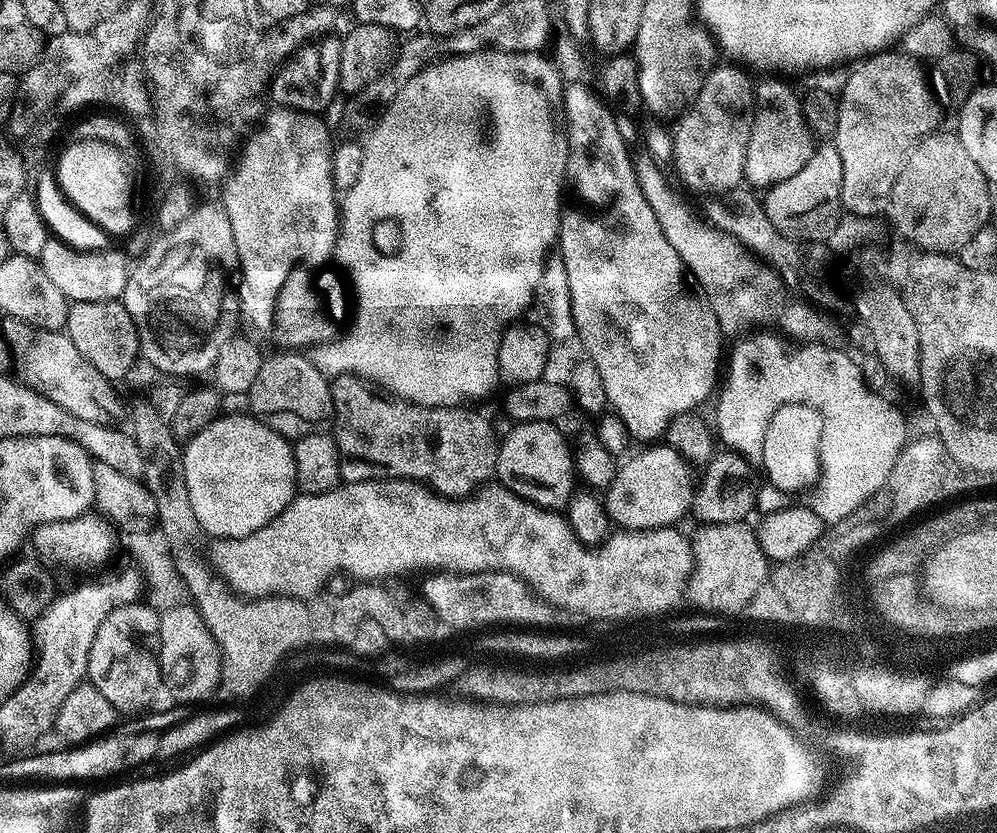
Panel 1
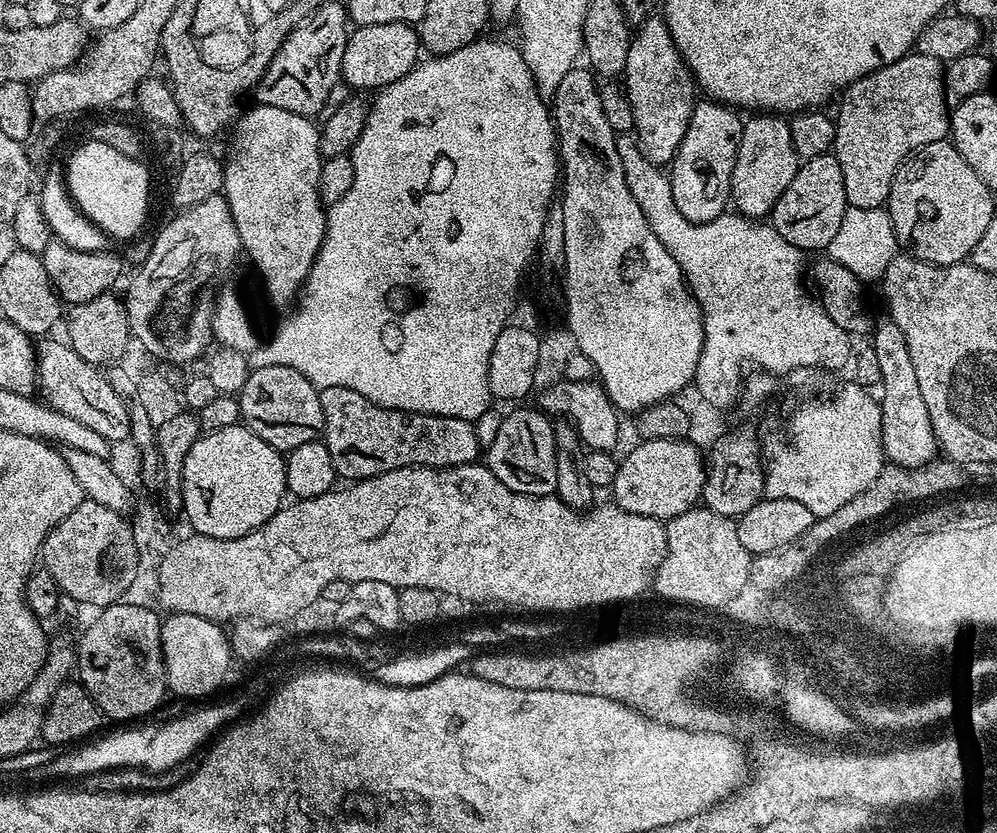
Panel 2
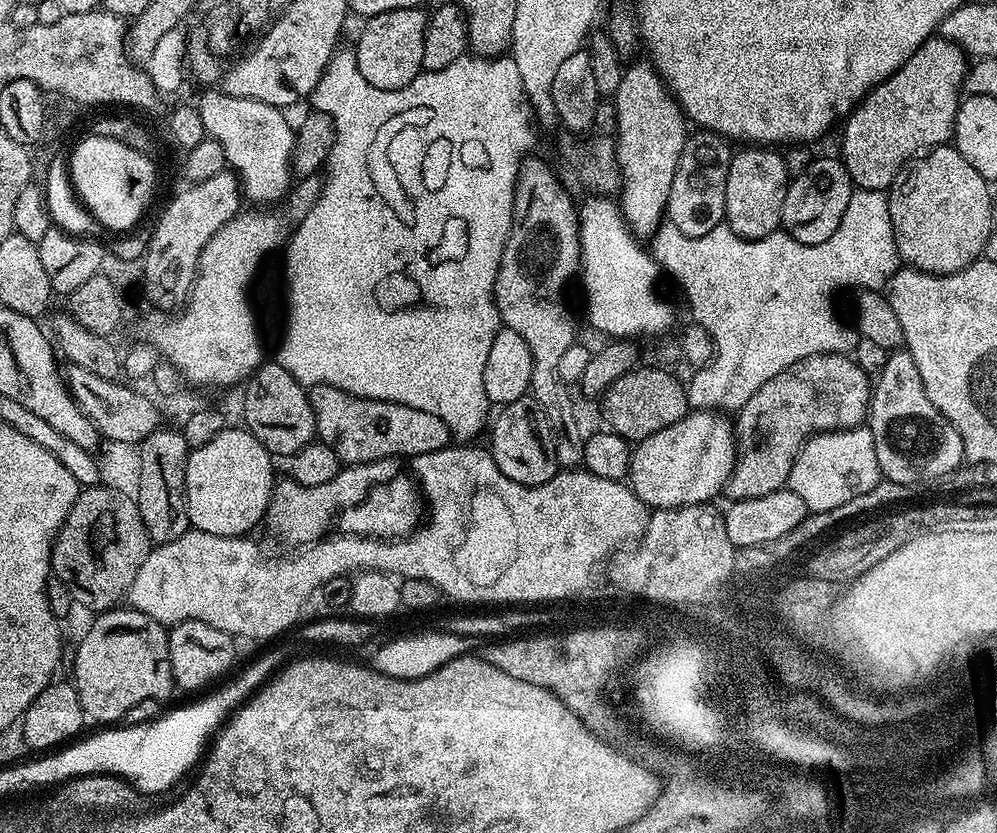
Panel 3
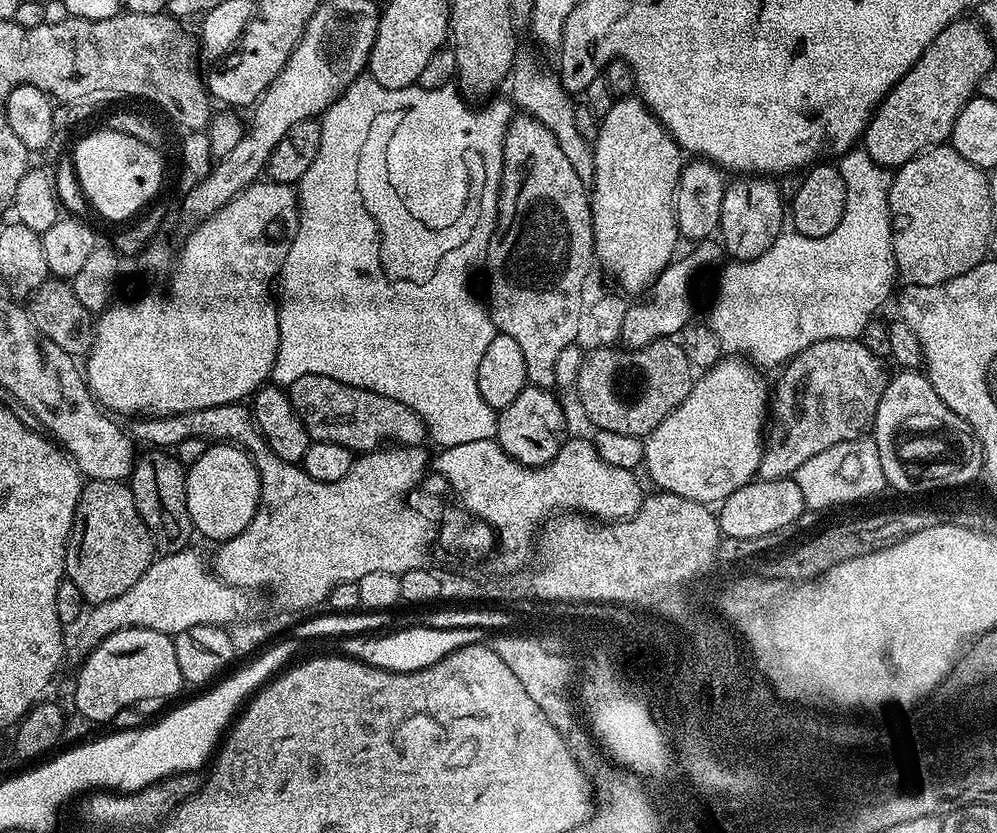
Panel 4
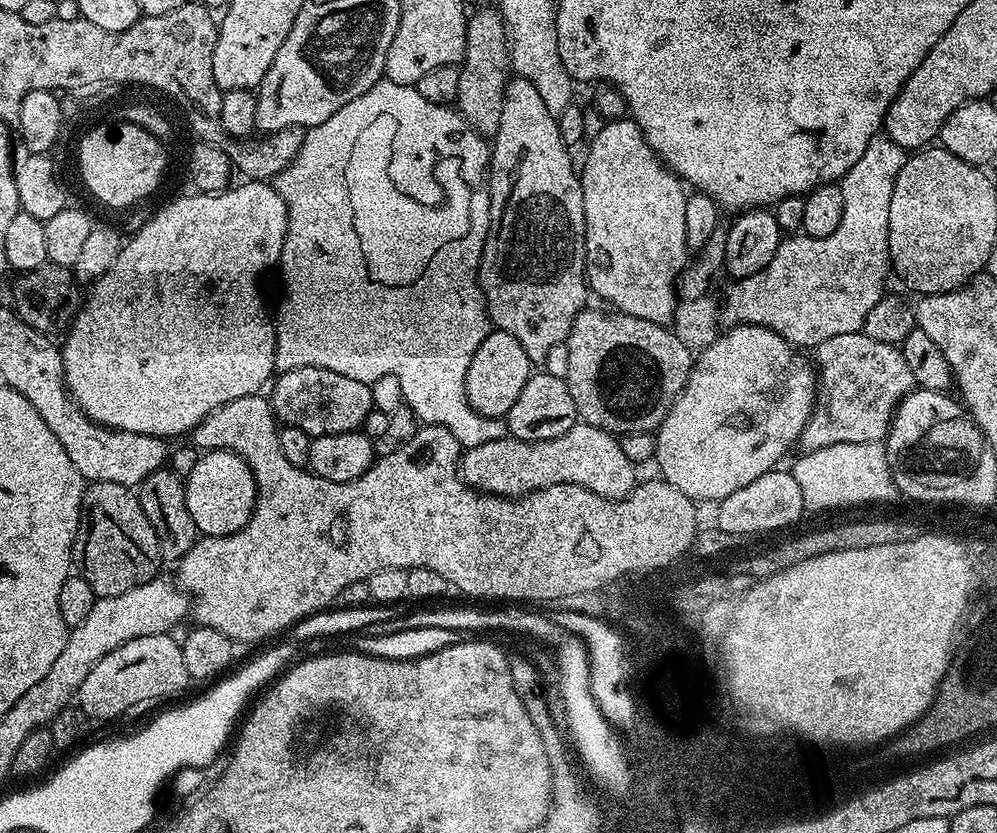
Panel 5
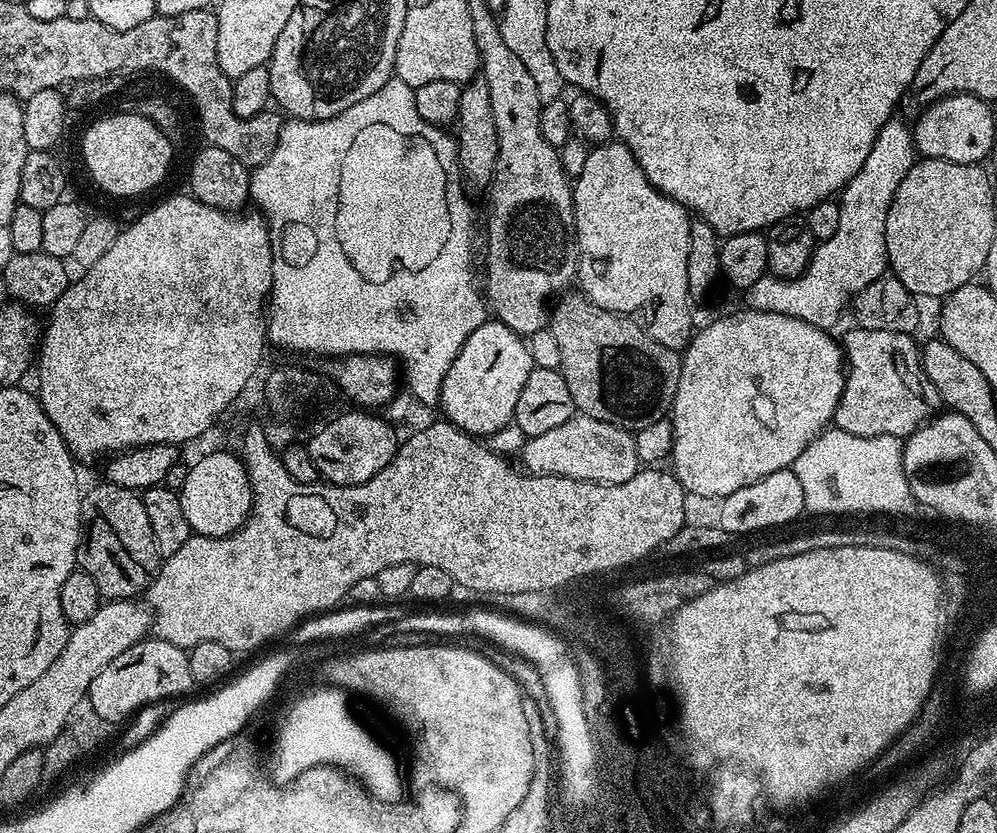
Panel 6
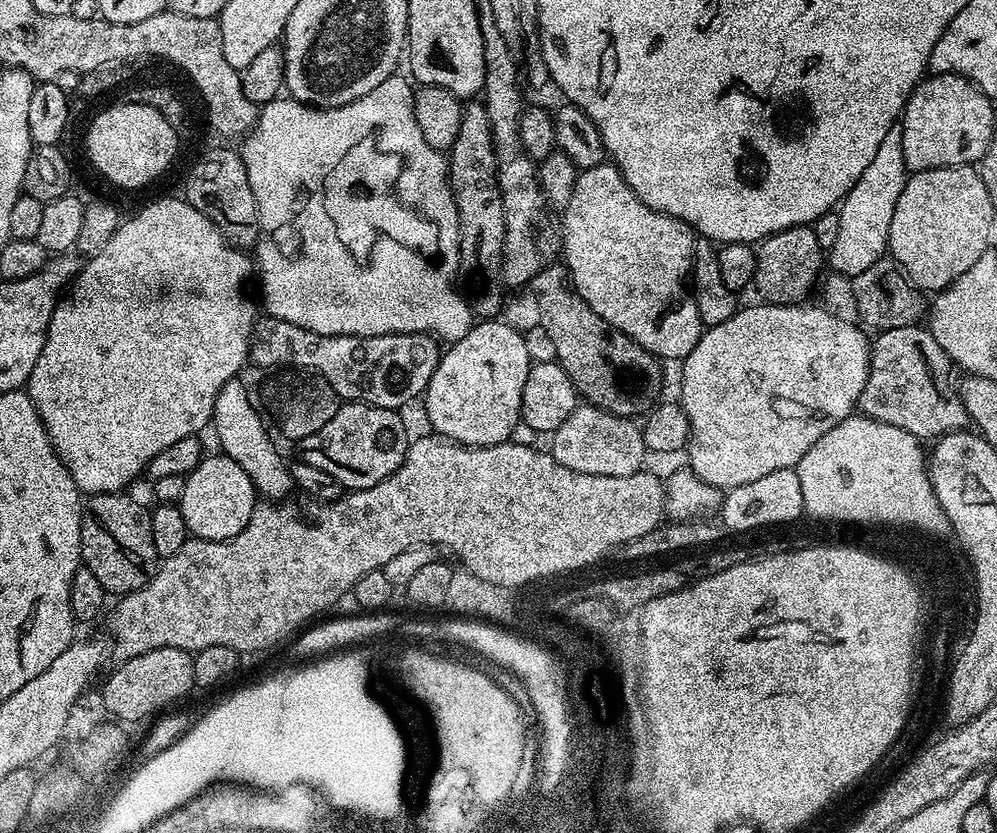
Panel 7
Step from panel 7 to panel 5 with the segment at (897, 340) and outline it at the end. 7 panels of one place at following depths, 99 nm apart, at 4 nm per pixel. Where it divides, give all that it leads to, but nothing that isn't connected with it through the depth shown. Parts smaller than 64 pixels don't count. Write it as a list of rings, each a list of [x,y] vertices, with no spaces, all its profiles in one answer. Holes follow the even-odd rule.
[[[861,330],[826,338],[816,345],[814,355],[818,369],[816,402],[800,435],[799,447],[813,452],[839,444],[881,443],[888,435],[896,407],[914,388],[914,374],[910,374],[899,347],[877,342]]]

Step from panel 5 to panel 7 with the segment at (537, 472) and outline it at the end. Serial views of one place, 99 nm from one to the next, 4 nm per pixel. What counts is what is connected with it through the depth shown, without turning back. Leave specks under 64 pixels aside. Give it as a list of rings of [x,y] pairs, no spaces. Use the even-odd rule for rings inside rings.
[[[587,402],[581,403],[572,411],[570,418],[566,418],[566,422],[562,422],[562,426],[558,426],[558,430],[551,433],[550,440],[552,440],[552,445],[550,445],[552,457],[562,466],[566,466],[570,470],[578,470],[578,474],[629,476],[645,467],[646,449],[641,425],[635,419],[615,416]]]

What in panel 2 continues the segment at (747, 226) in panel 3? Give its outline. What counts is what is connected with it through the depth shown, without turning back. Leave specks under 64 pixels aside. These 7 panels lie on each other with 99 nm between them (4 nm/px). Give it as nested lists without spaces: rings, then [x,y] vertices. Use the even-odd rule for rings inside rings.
[[[752,114],[743,121],[744,129],[738,142],[738,154],[732,171],[731,203],[735,211],[745,218],[764,218],[782,198],[786,186],[794,182],[801,159],[791,141],[789,121],[780,114]]]

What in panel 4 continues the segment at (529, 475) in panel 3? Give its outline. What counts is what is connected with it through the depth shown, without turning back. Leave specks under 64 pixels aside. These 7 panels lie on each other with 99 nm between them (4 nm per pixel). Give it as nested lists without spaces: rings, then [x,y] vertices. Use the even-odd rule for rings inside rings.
[[[526,386],[520,391],[518,398],[510,402],[510,406],[499,409],[494,439],[502,446],[505,454],[527,468],[537,468],[550,462],[566,439],[564,408],[556,401],[555,395],[555,391],[547,388]]]

